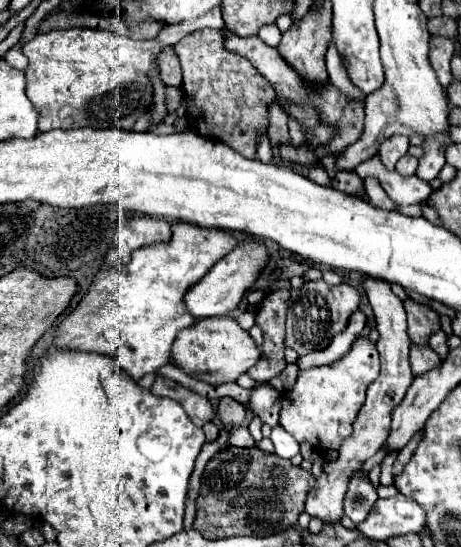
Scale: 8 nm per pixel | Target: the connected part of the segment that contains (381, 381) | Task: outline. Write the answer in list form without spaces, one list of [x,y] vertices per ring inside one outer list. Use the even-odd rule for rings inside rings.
[[[363,276],[363,288],[367,292],[369,304],[375,314],[375,328],[379,332],[377,340],[377,352],[381,356],[381,372],[377,380],[371,382],[367,388],[367,400],[355,420],[353,434],[343,442],[343,446],[337,450],[337,460],[325,462],[321,476],[315,480],[313,490],[309,492],[305,512],[309,516],[315,516],[323,520],[323,524],[337,524],[343,518],[343,496],[347,492],[347,482],[349,478],[363,466],[367,458],[371,458],[385,442],[387,430],[389,430],[389,414],[395,406],[399,406],[401,398],[405,396],[407,388],[411,386],[411,366],[409,366],[409,348],[411,340],[407,334],[407,316],[403,310],[403,302],[391,292],[391,284],[379,278],[369,278]]]

